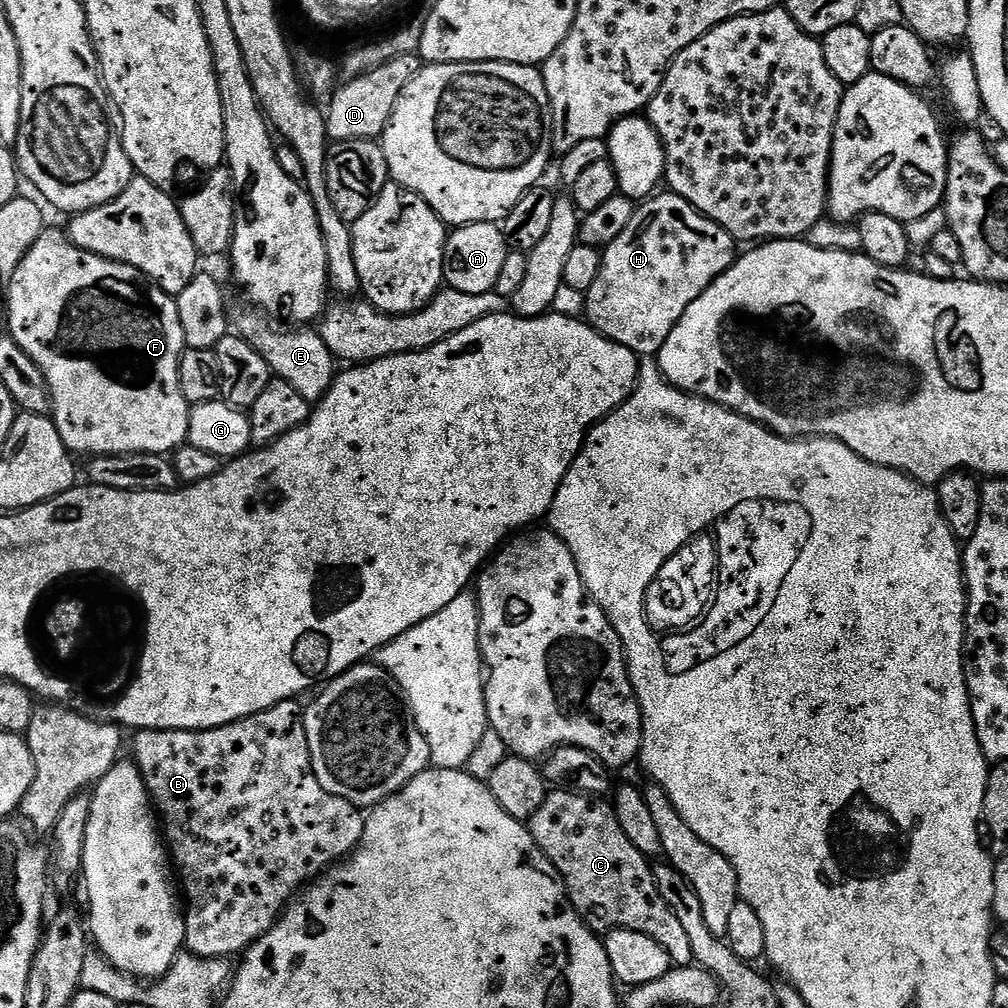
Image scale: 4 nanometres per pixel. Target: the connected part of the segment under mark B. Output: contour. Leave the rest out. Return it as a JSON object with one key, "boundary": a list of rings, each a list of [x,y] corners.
{"boundary":[[[295,699],[278,702],[273,708],[264,712],[256,712],[232,724],[223,724],[217,728],[189,730],[186,728],[142,728],[135,733],[132,740],[134,762],[144,779],[144,785],[152,798],[159,823],[162,825],[162,836],[166,847],[178,869],[178,880],[186,897],[186,915],[184,917],[184,939],[187,951],[200,956],[203,960],[236,958],[248,951],[248,948],[259,936],[269,932],[280,919],[286,905],[317,876],[329,868],[351,856],[360,844],[364,833],[365,813],[356,805],[346,802],[346,798],[338,798],[330,794],[318,782],[314,774],[314,766],[310,758],[310,746],[304,729],[304,714],[301,705]]]}

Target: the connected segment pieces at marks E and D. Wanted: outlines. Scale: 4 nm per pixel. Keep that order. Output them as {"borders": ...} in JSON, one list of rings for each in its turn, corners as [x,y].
{"borders":[[[[252,310],[247,311],[237,320],[235,317],[234,328],[237,335],[250,342],[262,354],[268,368],[277,379],[290,382],[290,386],[293,386],[294,390],[298,391],[298,394],[302,394],[311,404],[322,400],[335,380],[336,359],[326,344],[322,342],[319,333],[314,330],[278,332],[269,326],[270,322],[263,315]]],[[[419,55],[403,56],[378,66],[373,72],[341,83],[341,88],[333,94],[332,101],[326,107],[329,141],[376,140],[383,137],[390,114],[394,114],[394,102],[398,102],[398,94],[406,90],[408,83],[420,73],[421,67]]]]}

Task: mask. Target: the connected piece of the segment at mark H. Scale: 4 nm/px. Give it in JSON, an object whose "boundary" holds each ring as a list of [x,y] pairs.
{"boundary":[[[671,190],[653,195],[637,207],[634,218],[630,218],[630,226],[626,226],[626,230],[603,249],[598,278],[594,278],[594,286],[590,286],[586,293],[587,323],[608,340],[635,352],[637,357],[655,357],[666,338],[670,338],[670,330],[674,330],[686,310],[690,310],[690,302],[697,300],[727,268],[732,267],[736,248],[737,241],[722,226],[690,206],[686,198]]]}

